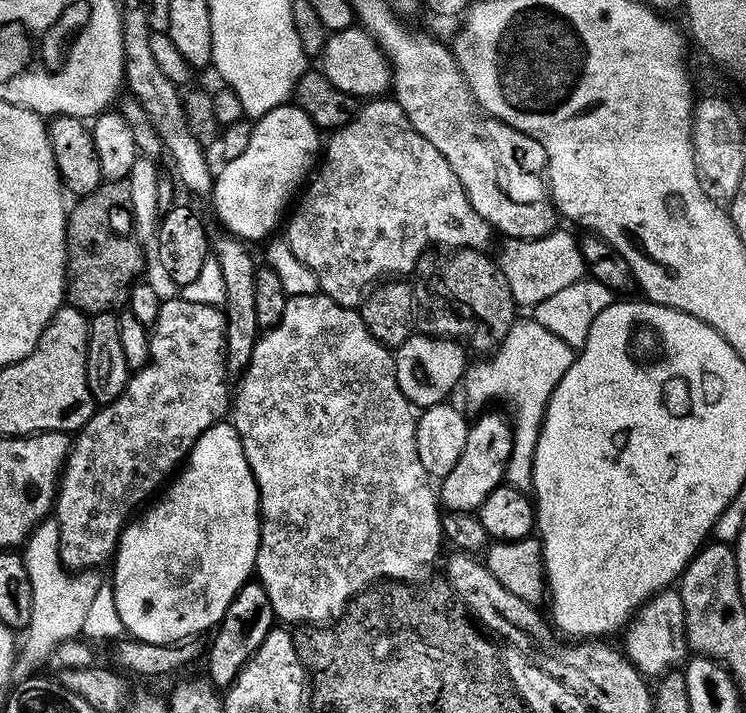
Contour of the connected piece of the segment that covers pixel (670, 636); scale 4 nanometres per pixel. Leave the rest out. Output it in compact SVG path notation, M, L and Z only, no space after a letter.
M669 586L641 604L623 629L623 636L622 651L624 655L645 678L660 676L663 672L670 671L676 663L679 665L685 659L684 652L686 653L684 611L679 591L675 587Z

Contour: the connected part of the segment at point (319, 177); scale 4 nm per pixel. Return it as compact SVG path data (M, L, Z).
M372 98L365 104L368 105L365 108L363 105L347 124L335 129L329 140L327 137L314 175L295 201L292 217L291 212L287 217L286 243L290 250L316 275L319 291L345 306L361 303L366 288L360 285L360 280L375 281L375 276L384 268L384 256L402 255L404 244L415 242L416 232L428 240L437 240L440 246L481 250L489 247L488 239L494 235L492 225L470 206L462 182L458 182L454 170L450 170L450 162L414 130L398 101Z

